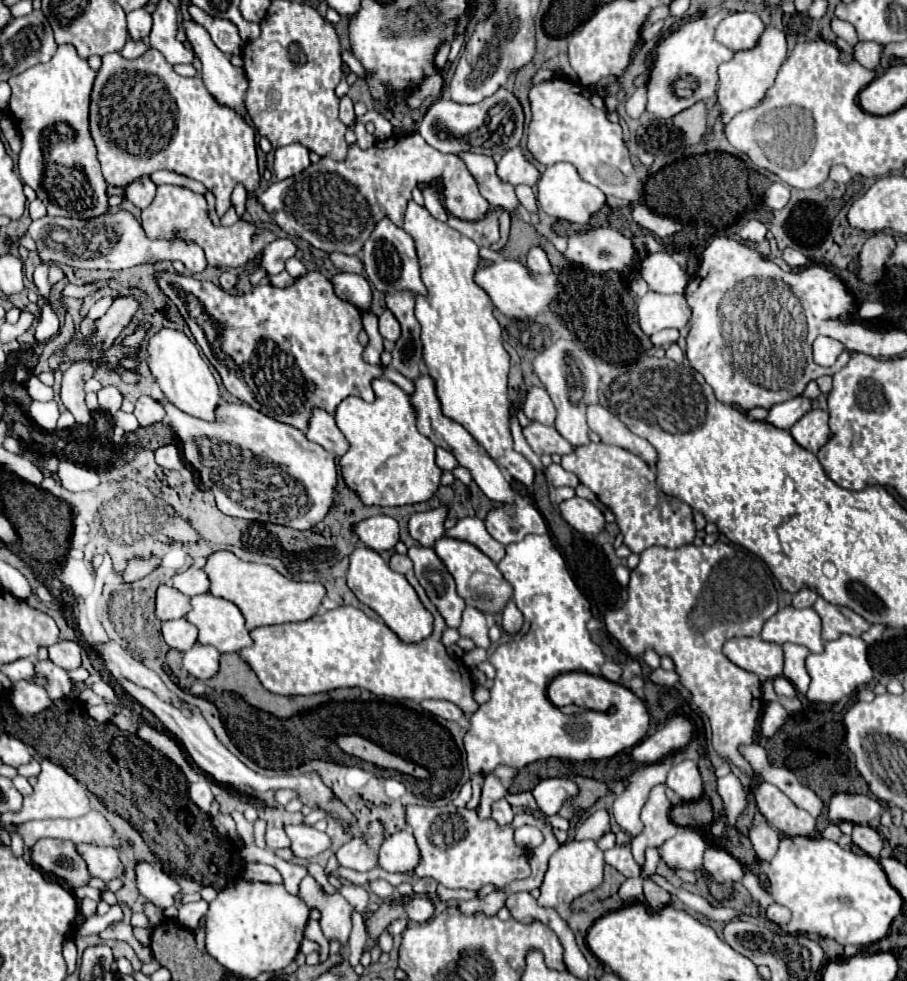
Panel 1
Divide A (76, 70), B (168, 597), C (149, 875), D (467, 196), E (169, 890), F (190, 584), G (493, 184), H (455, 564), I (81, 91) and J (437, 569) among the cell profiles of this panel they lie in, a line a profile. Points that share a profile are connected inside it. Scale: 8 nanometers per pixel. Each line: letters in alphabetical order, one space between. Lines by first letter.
A I
B
C E
D
F
G
H
J

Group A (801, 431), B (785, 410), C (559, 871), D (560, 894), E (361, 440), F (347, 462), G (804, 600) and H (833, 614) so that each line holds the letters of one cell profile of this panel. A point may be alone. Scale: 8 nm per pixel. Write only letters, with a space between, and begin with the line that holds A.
A
B
C D
E F
G
H

